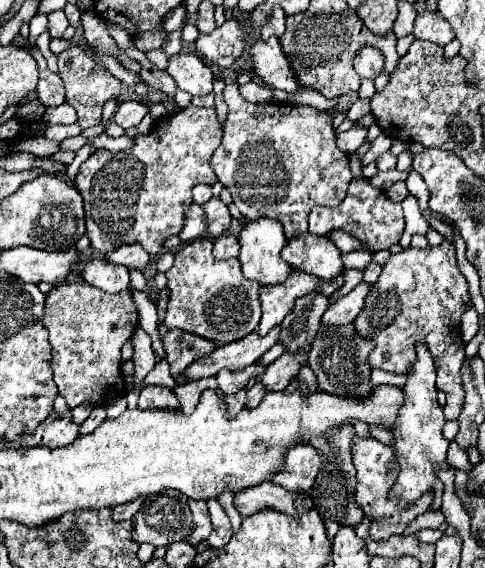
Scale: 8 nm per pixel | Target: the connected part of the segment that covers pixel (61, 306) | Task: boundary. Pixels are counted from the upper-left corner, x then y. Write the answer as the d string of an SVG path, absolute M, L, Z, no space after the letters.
M79 281L57 283L45 299L45 319L43 327L49 331L49 343L53 349L53 379L57 383L59 393L63 395L69 409L81 403L105 405L107 401L125 395L125 383L121 375L121 347L138 326L138 312L129 289L121 293L105 293L97 287Z

